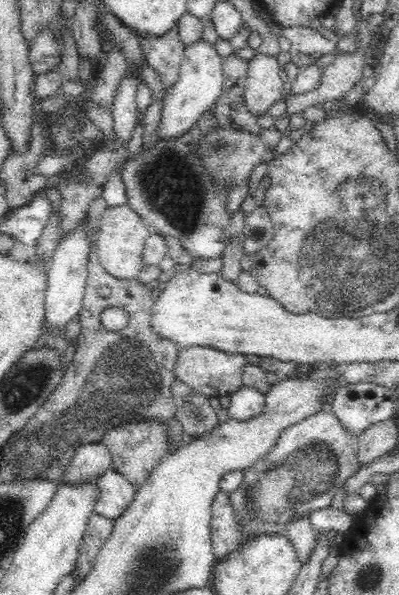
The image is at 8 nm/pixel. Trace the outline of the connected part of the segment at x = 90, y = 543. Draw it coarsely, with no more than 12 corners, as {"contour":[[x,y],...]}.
{"contour":[[94,513],[79,548],[76,579],[91,570],[115,521]]}

